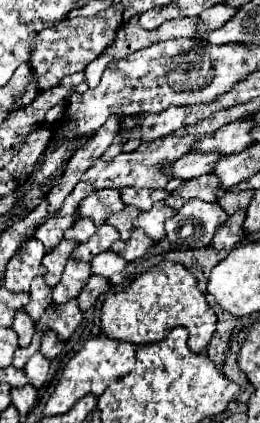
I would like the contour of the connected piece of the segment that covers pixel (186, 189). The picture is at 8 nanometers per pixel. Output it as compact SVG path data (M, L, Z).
M204 174L200 178L184 180L174 192L170 192L170 196L164 200L164 204L170 206L172 210L178 210L190 198L200 198L204 202L216 202L218 192L220 192L218 178L214 178L212 174Z

